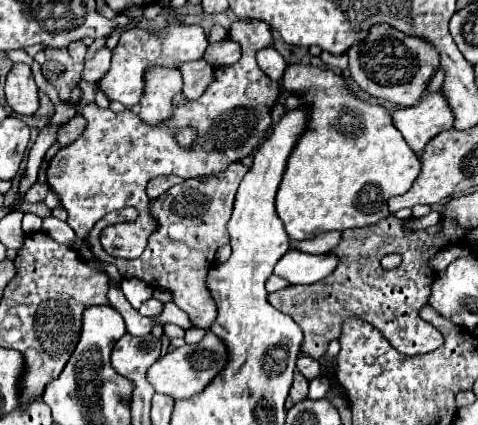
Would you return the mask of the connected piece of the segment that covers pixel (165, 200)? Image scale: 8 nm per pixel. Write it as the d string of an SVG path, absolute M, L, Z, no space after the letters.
M232 163L224 173L200 179L186 179L180 185L168 189L162 197L154 199L150 203L150 213L156 219L158 227L150 235L148 247L140 259L118 261L117 258L108 255L100 245L100 231L110 225L132 221L133 210L136 210L134 207L126 207L122 211L114 211L102 217L94 225L86 241L90 243L92 253L102 263L114 263L122 277L138 277L146 281L150 287L170 289L174 293L174 303L188 313L192 325L208 329L216 319L216 305L212 297L204 297L206 275L214 265L216 249L228 243L226 223L230 221L232 215L236 189L246 173L248 173L246 165Z

